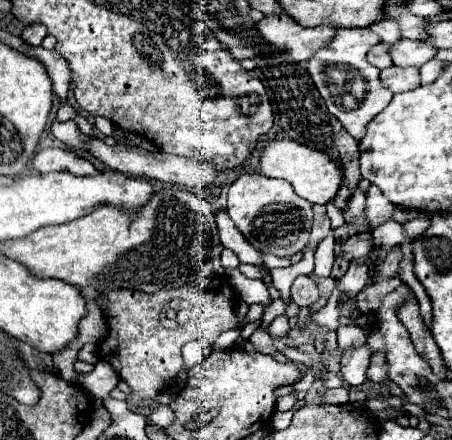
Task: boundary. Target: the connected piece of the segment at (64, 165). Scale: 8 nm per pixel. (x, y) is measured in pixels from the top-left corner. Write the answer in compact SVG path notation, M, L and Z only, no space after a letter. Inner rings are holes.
M48 147L34 155L34 169L38 173L52 173L52 171L68 171L72 175L94 175L96 169L90 161L82 159L74 151Z

